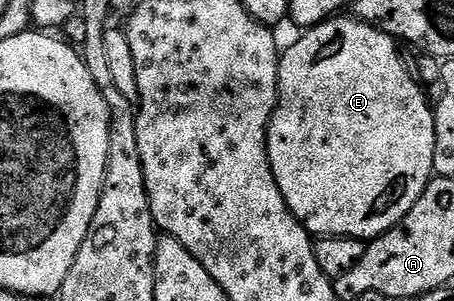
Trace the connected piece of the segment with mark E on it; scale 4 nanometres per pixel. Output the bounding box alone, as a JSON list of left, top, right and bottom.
[266,17,436,241]

